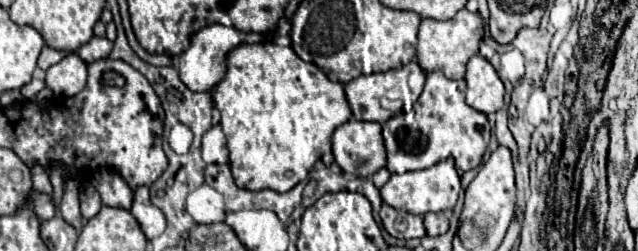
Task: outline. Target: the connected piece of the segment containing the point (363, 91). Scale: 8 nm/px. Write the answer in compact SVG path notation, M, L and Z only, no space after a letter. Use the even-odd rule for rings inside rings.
M416 60L410 64L398 68L398 70L388 70L384 74L370 74L370 76L358 76L352 82L344 86L348 104L352 108L352 114L356 120L370 120L384 124L394 115L400 112L409 112L412 110L414 103L418 100L424 88L424 70Z

